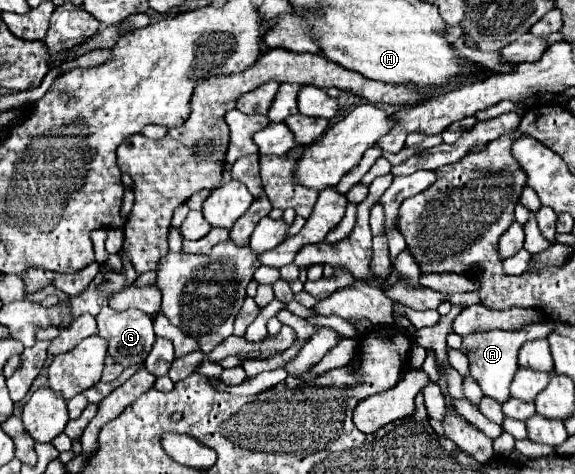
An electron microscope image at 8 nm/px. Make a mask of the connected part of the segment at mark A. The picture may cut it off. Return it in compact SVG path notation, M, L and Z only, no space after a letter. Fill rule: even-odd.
M550 321L536 323L534 327L526 327L526 331L478 331L478 335L464 337L466 347L470 347L470 371L472 379L480 385L486 397L506 403L510 399L510 383L514 379L514 373L518 371L518 351L526 341L536 341L542 337L548 337L552 331Z

